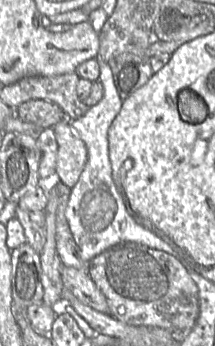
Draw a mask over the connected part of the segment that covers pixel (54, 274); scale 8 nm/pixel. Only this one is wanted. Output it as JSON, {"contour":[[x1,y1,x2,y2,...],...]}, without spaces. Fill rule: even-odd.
{"contour":[[56,213,46,214,46,242,40,253,43,287,42,304,53,306,62,298,61,270,64,266,56,251]]}

